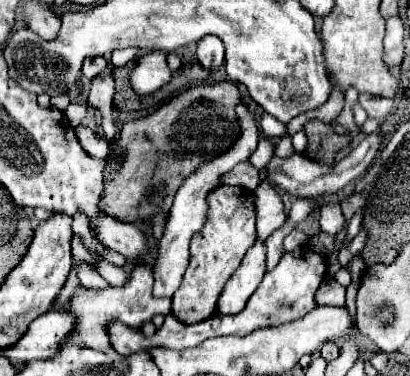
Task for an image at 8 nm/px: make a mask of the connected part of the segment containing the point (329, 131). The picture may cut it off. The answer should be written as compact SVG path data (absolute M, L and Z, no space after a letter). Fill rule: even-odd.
M318 119L308 121L304 125L304 131L308 135L308 145L302 155L328 167L334 165L337 153L351 141L351 137L335 133L328 123L322 123Z

